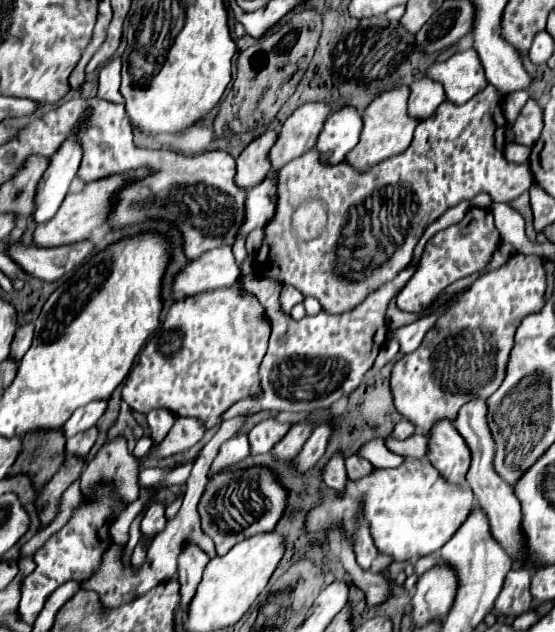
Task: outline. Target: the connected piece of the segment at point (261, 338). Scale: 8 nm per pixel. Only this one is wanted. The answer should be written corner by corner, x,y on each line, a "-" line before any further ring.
263,227
245,238
249,256
234,286
174,302
166,314
162,332
146,342
138,364
124,382
122,400
132,410
148,414
150,410
164,408
182,418
196,418
208,430
222,422
222,414
234,402
258,394
258,366
268,348
270,322
254,296
242,296
242,280
246,274
254,274
254,252
263,238

